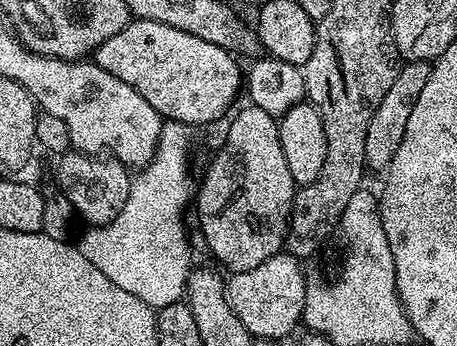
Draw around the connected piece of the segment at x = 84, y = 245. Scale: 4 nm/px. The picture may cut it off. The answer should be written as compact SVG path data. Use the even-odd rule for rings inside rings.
M168 121L162 127L156 157L132 177L130 195L116 218L105 225L85 228L78 240L78 247L110 283L122 291L142 299L153 311L170 307L170 303L184 301L188 288L188 274L193 268L192 253L188 250L188 233L184 230L184 212L189 212L194 197L194 181L188 178L188 152L192 149L193 130L181 121Z

